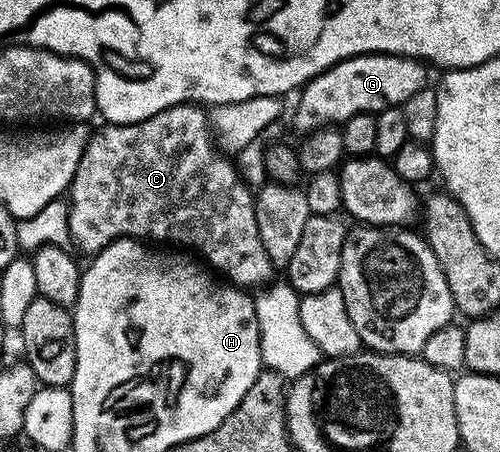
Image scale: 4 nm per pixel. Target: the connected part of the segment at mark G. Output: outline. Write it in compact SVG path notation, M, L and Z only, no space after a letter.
M364 53L349 57L316 75L297 94L294 125L299 134L311 133L323 125L337 126L357 113L377 115L385 109L401 107L416 91L427 88L427 66L412 57L396 57L393 53Z

